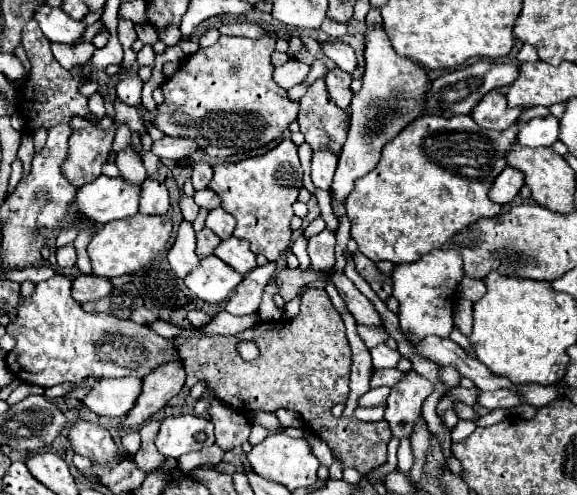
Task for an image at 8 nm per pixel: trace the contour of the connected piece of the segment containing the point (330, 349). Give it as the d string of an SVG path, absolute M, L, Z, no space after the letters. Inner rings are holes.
M308 287L302 291L300 299L302 299L300 313L292 321L280 321L280 323L262 321L238 335L204 335L204 337L194 337L188 343L184 343L180 347L180 357L182 357L182 361L186 365L186 373L188 373L186 387L190 389L192 385L204 381L206 389L216 399L220 399L224 405L230 405L232 409L236 409L240 413L248 413L248 415L252 411L272 413L280 407L292 409L292 411L300 413L300 417L304 419L304 425L308 425L316 435L320 435L320 439L324 439L328 443L328 447L344 461L344 467L356 467L362 475L366 475L372 467L386 463L386 445L388 445L392 433L388 431L386 421L362 423L356 417L344 419L344 417L334 417L330 413L330 409L336 403L344 403L350 393L348 383L350 383L352 351L350 351L350 343L346 339L346 327L344 327L340 313L332 305L332 301L324 289ZM242 339L252 339L260 347L260 357L254 359L252 363L242 361L240 355L236 353L236 343Z

